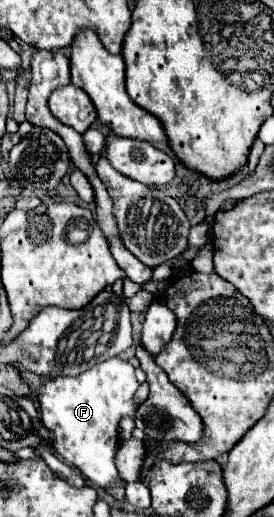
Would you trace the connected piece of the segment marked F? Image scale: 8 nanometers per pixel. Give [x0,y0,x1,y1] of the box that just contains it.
[37,358,139,488]

